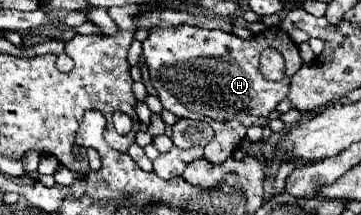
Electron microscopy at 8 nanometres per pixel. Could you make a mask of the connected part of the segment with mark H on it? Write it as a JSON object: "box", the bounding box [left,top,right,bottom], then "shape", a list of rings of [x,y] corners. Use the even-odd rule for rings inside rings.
{"box":[142,25,302,163],"shape":[[[178,25],[168,29],[152,27],[148,31],[148,37],[142,41],[142,49],[144,49],[144,61],[150,69],[150,81],[158,91],[158,99],[162,101],[162,107],[174,113],[176,117],[206,121],[214,129],[214,139],[204,149],[204,157],[212,163],[226,161],[234,153],[234,149],[238,149],[250,125],[260,125],[260,127],[268,125],[268,115],[288,95],[290,79],[302,67],[302,57],[298,53],[296,43],[280,27],[268,27],[262,31],[262,35],[256,35],[252,39],[240,39],[234,33],[210,31],[192,25]],[[266,47],[276,47],[286,59],[286,77],[282,81],[268,81],[258,71],[258,57]]]}

